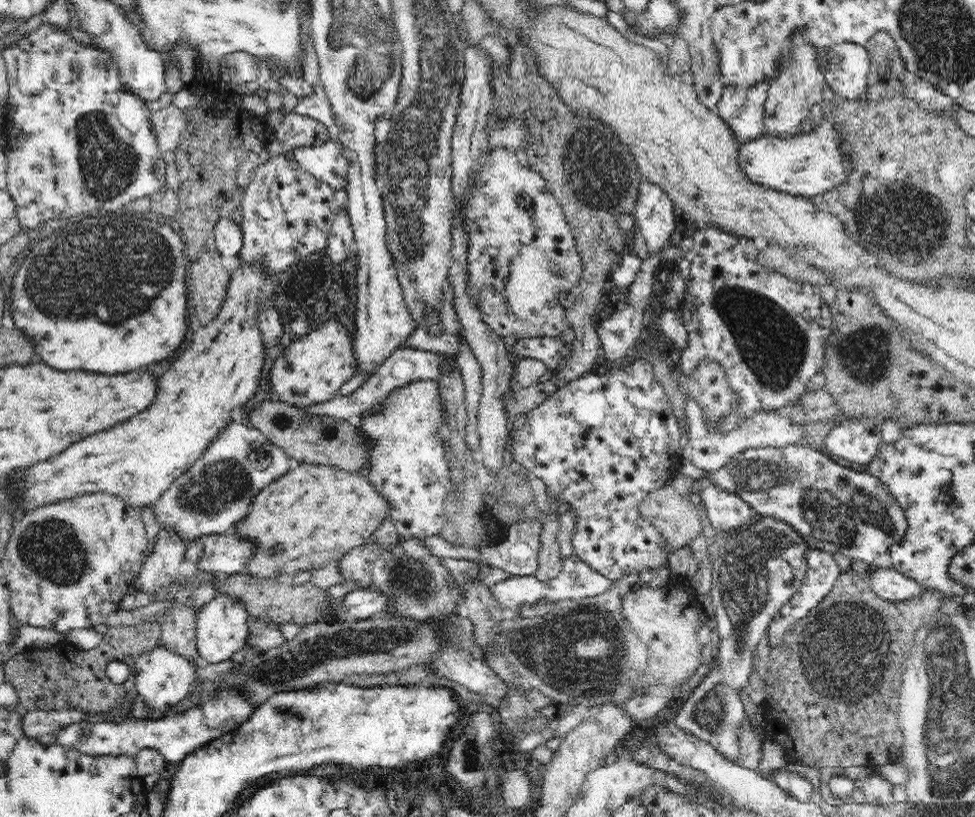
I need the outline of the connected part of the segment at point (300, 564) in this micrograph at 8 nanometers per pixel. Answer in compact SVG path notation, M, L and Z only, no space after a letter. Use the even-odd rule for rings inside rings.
M300 461L297 468L289 469L272 480L272 484L254 497L248 516L234 533L258 543L258 552L247 567L252 576L266 578L278 568L285 568L294 574L298 570L324 568L334 560L342 560L353 548L362 546L380 528L382 522L390 520L391 510L391 500L363 473L350 472L330 464Z

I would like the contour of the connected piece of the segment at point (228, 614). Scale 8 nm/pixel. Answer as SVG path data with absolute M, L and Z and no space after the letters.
M227 592L217 593L212 600L197 612L196 637L199 655L208 663L228 660L242 650L249 636L249 610L239 596Z

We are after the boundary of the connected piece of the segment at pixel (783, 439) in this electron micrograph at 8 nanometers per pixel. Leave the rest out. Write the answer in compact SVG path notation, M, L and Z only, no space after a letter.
M687 401L686 412L690 428L689 440L680 453L696 468L708 474L718 472L733 458L750 449L799 444L803 434L801 425L792 423L786 414L781 415L771 410L756 411L729 431L716 434L707 433L704 428L704 418L697 411L695 401Z

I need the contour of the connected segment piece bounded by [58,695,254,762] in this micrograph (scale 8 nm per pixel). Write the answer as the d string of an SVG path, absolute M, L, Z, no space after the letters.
M224 695L220 702L212 700L204 708L192 710L184 716L170 717L159 721L124 721L123 723L81 722L64 727L59 732L58 743L78 749L91 757L128 757L133 760L141 750L154 749L162 753L165 760L180 762L184 757L211 740L235 729L251 716L254 709L245 706L232 695Z

